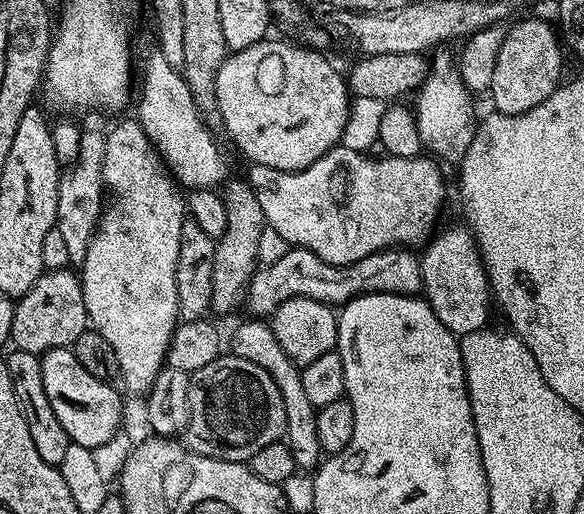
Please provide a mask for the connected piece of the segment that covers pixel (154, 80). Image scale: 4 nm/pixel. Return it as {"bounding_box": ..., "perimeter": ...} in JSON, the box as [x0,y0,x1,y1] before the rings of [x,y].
{"bounding_box":[136,49,227,189],"perimeter":[[[158,49],[152,50],[142,63],[142,84],[136,87],[136,103],[137,99],[138,124],[148,133],[148,141],[152,141],[158,156],[183,188],[214,189],[227,182],[225,153],[218,151],[213,133],[206,128],[207,120],[199,111],[186,78],[164,61]]]}

